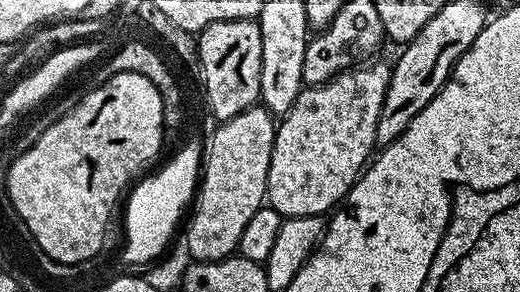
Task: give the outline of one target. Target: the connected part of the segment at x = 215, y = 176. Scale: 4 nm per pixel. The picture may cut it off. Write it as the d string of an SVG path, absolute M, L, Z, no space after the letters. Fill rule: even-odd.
M256 103L250 109L241 111L235 117L216 124L211 138L207 141L207 149L201 153L201 180L197 186L197 196L193 201L195 214L187 225L187 249L196 262L222 261L232 256L239 248L241 231L249 224L249 219L264 208L267 196L267 180L269 179L269 159L273 155L275 142L276 118L262 104Z

